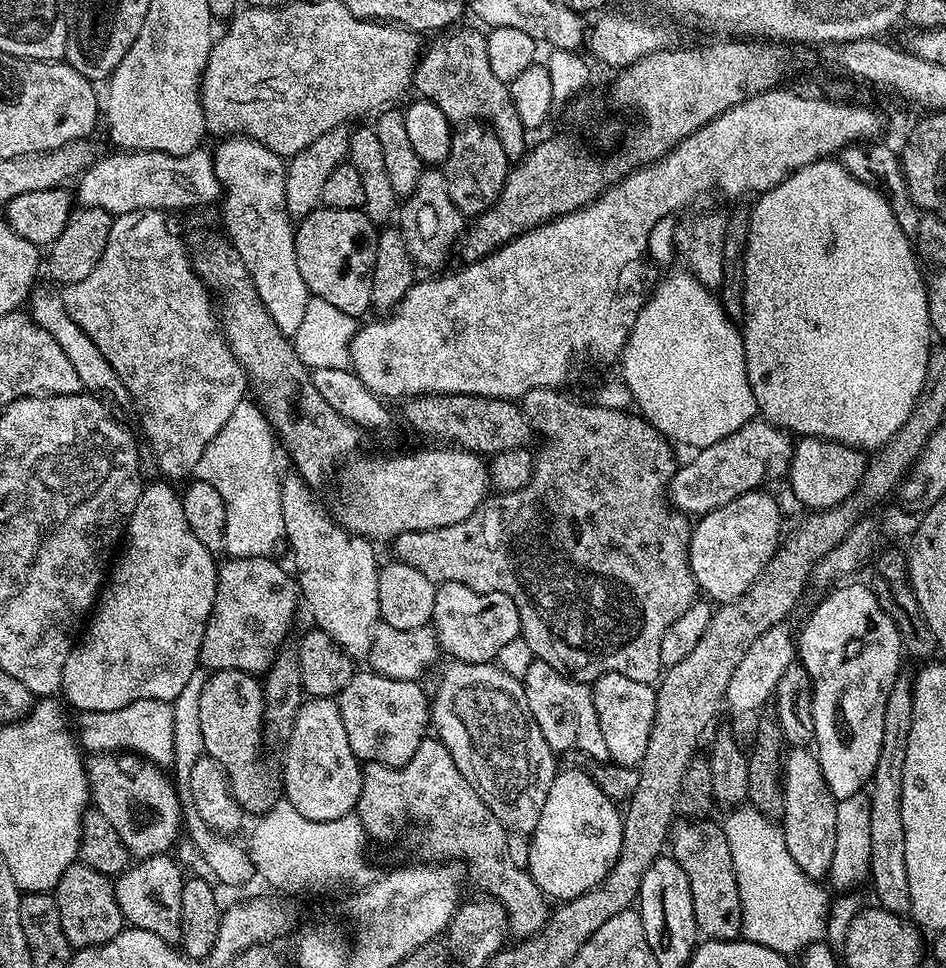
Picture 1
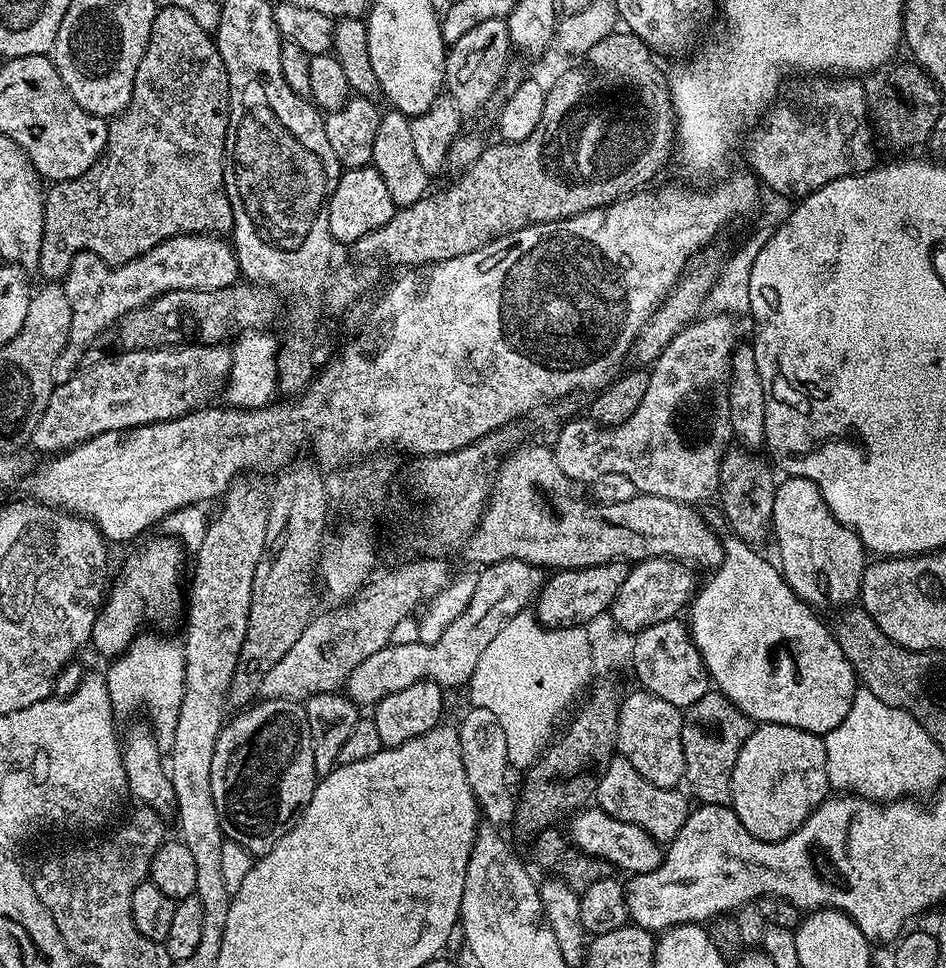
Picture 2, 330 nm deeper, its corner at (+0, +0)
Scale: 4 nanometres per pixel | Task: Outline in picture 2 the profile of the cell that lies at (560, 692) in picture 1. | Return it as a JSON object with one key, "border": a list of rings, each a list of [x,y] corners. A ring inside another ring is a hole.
{"border":[[[617,754],[600,775],[594,800],[603,812],[610,814],[610,818],[642,826],[642,830],[646,830],[646,834],[650,834],[657,844],[667,846],[672,843],[678,830],[682,830],[690,811],[689,797],[681,792],[676,788],[659,788],[646,782],[646,778],[642,778],[642,774],[638,774],[638,770],[634,770],[624,756]]]}

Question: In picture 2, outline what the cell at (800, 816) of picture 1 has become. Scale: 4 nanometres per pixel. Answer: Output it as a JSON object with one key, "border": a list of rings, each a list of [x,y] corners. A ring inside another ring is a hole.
{"border":[[[760,724],[753,727],[750,738],[738,750],[738,762],[732,771],[731,807],[738,814],[738,822],[759,840],[785,840],[810,818],[810,814],[830,795],[826,774],[826,746],[823,735],[807,732],[785,724]]]}

